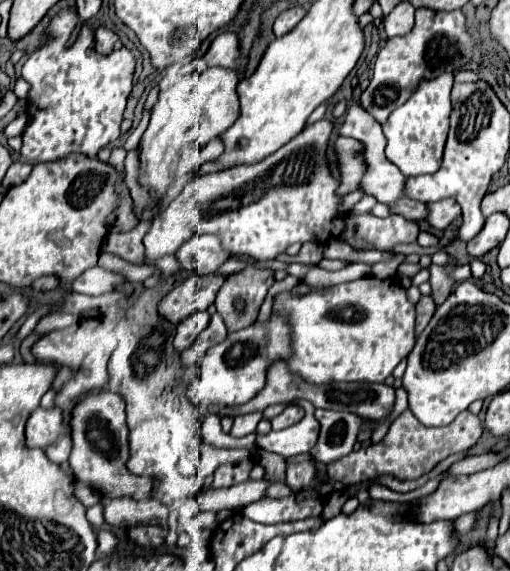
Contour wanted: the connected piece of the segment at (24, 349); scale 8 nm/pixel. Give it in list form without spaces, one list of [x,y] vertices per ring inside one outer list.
[[[31,334],[22,341],[20,346],[20,353],[22,357],[24,357],[25,362],[40,363],[40,359],[32,357],[30,348],[41,336],[41,334]]]

